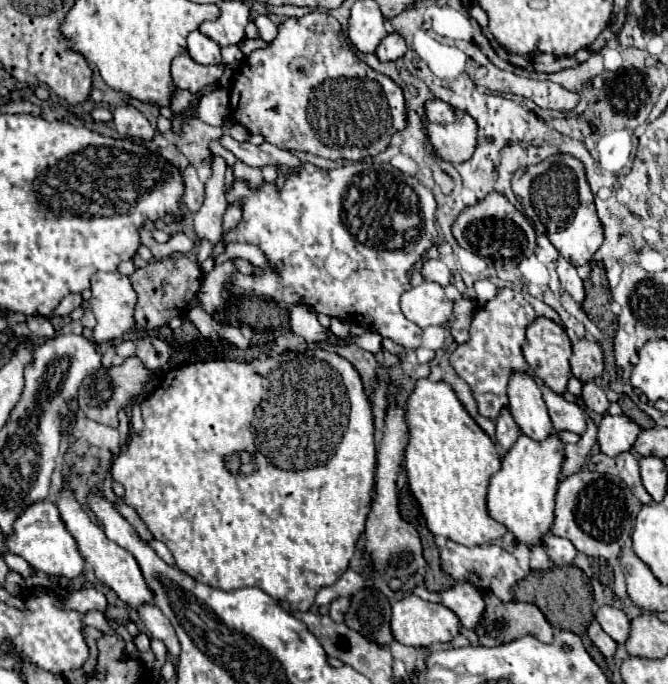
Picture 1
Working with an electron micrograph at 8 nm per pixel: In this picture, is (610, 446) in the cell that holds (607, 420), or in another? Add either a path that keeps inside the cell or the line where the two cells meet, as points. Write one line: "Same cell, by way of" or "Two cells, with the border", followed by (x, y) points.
Same cell, by way of (607, 445)

